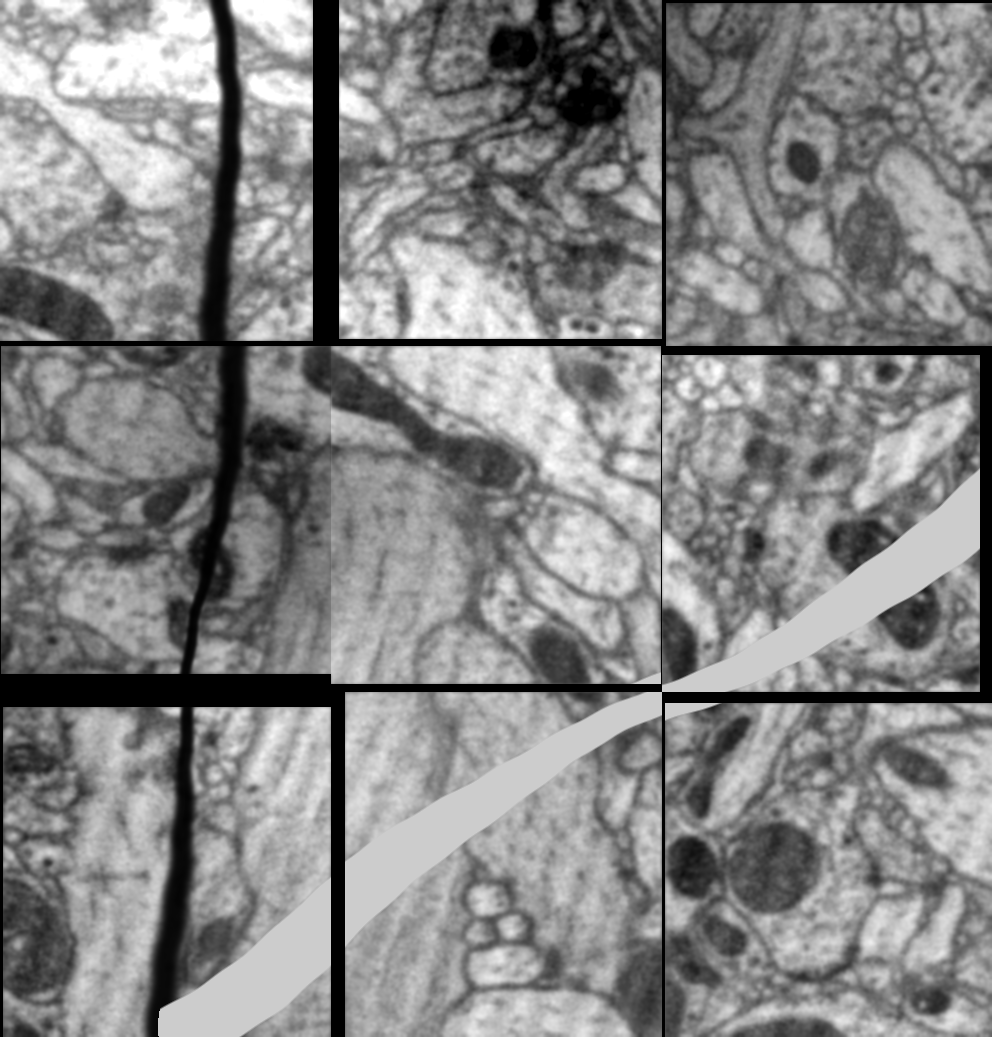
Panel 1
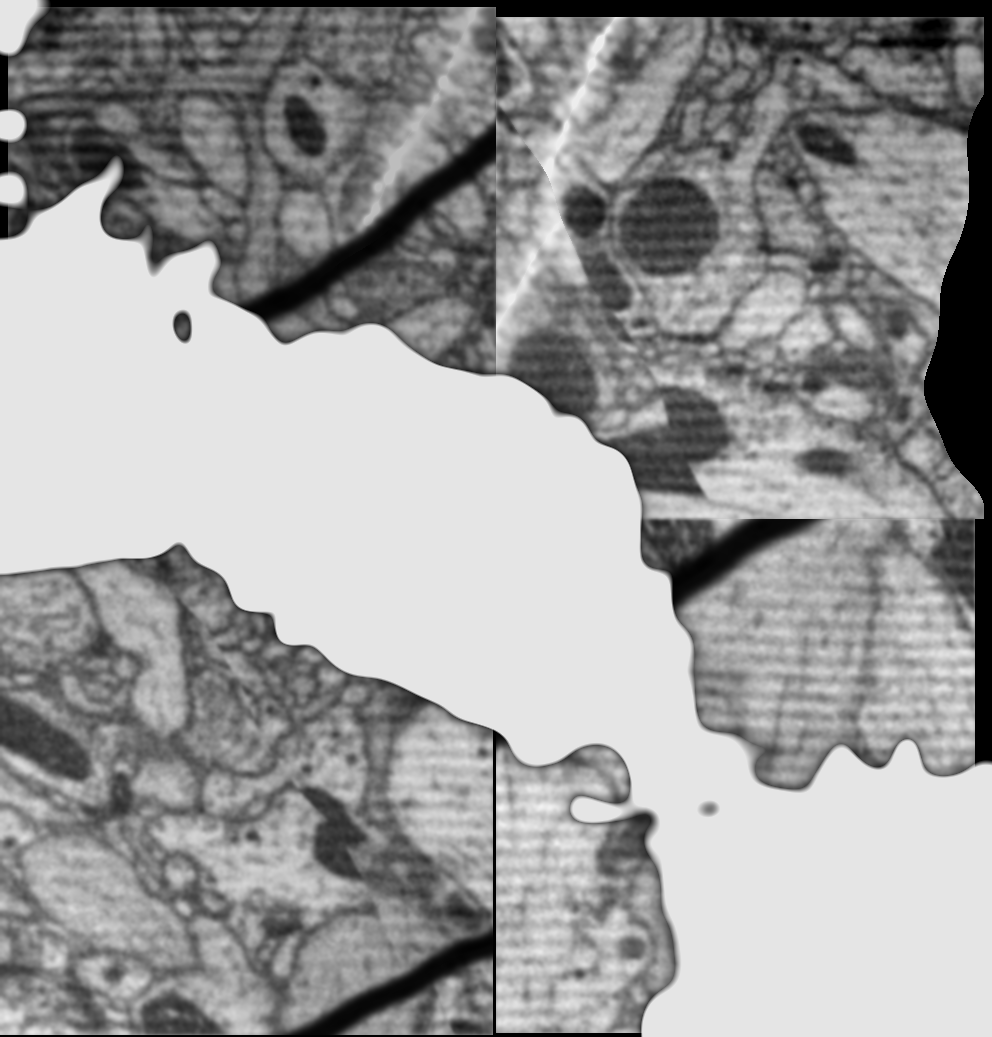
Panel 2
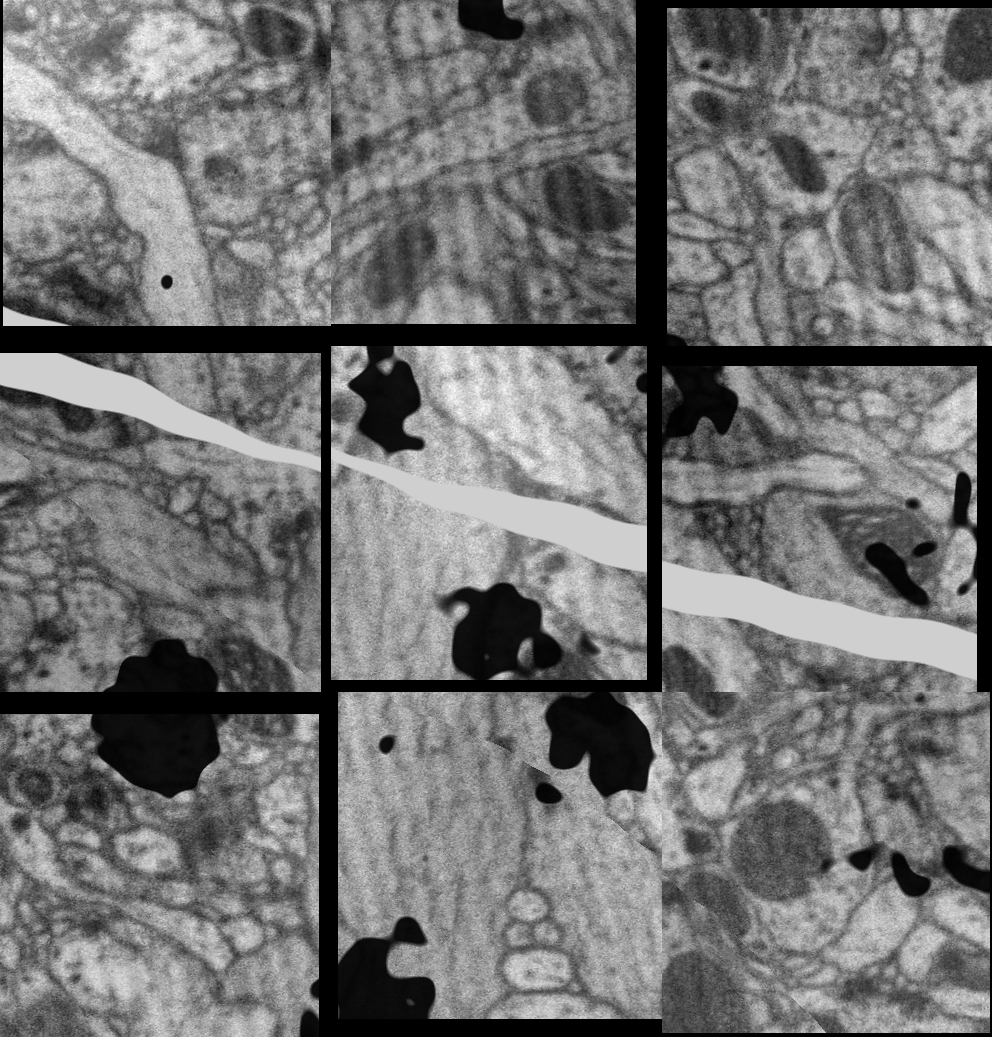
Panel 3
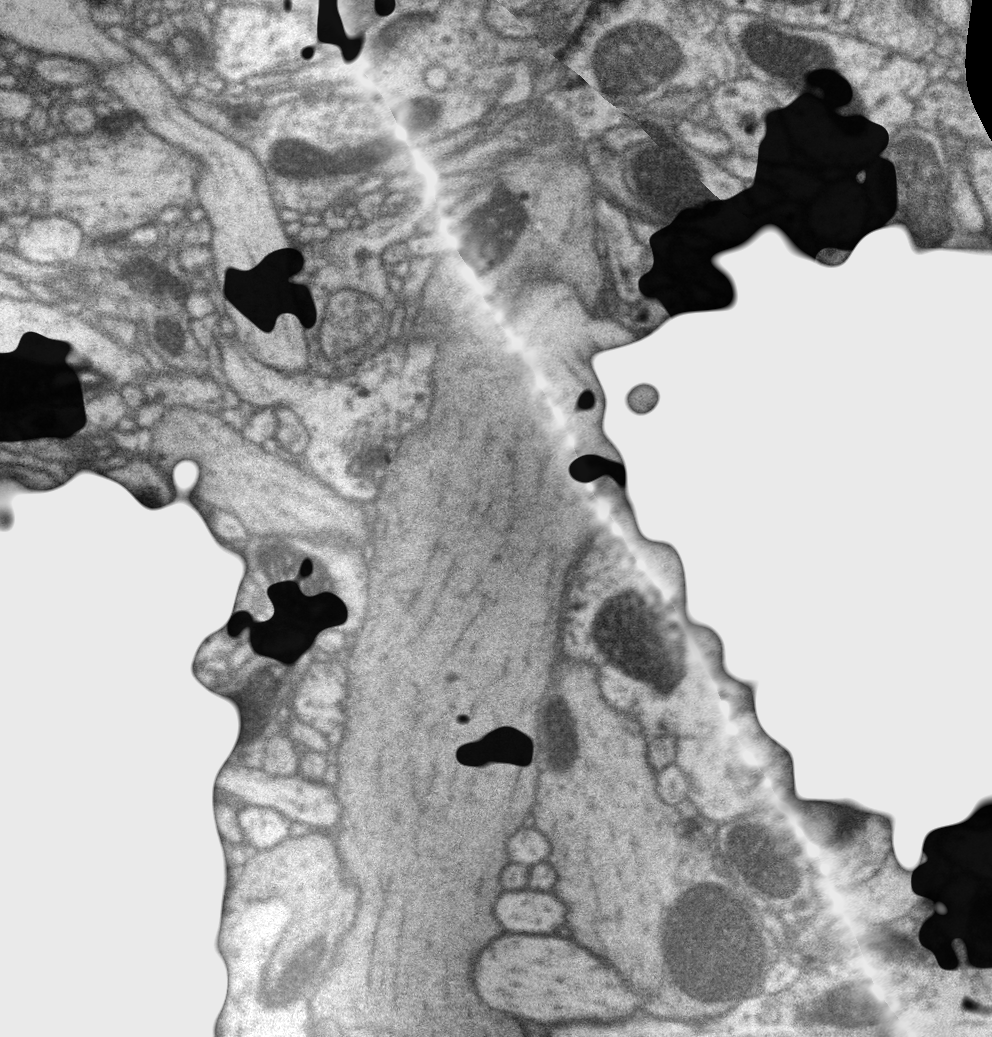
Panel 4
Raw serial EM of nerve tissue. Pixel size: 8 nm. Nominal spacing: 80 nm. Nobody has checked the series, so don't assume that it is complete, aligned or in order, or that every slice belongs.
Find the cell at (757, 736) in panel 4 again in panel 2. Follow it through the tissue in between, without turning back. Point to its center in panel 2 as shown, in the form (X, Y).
(608, 149)

